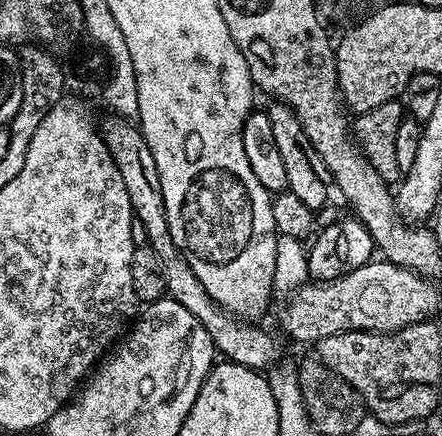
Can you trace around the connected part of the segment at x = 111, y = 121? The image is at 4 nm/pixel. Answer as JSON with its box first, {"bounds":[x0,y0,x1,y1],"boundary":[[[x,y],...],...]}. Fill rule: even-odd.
{"bounds":[101,114,279,370],"boundary":[[[116,114],[109,116],[101,124],[101,135],[117,170],[121,170],[121,182],[125,182],[134,219],[139,220],[141,226],[145,226],[146,247],[151,248],[157,258],[161,258],[167,282],[167,296],[181,302],[181,306],[185,306],[185,310],[189,310],[189,314],[193,314],[193,318],[197,318],[197,322],[205,326],[216,349],[222,355],[224,352],[227,355],[224,357],[230,363],[256,370],[270,369],[279,356],[279,348],[275,345],[274,338],[265,329],[259,328],[263,326],[258,323],[241,320],[226,312],[213,298],[209,298],[205,286],[197,282],[197,276],[193,274],[189,262],[185,262],[177,242],[173,242],[173,234],[169,234],[169,218],[165,214],[164,195],[161,194],[161,176],[157,174],[157,162],[153,162],[153,152],[149,150],[149,144],[145,142],[142,131],[130,119]]]}

